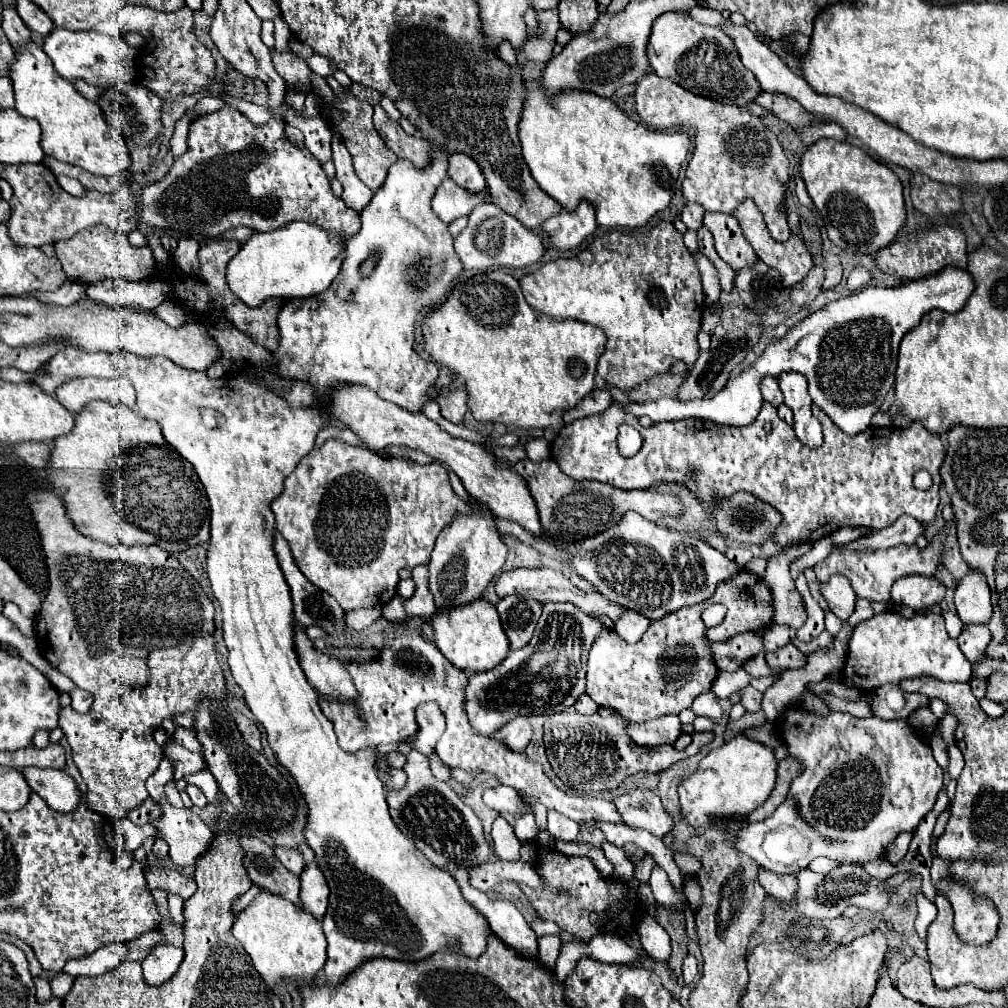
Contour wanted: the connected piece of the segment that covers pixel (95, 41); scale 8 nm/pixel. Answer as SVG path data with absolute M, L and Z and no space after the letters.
M54 29L44 39L42 49L52 59L56 73L64 79L82 77L92 85L124 85L124 37L120 35Z

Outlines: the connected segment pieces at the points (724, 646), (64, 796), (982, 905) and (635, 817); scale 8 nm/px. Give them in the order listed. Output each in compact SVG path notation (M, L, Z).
M740 633L728 641L708 641L708 647L718 669L736 671L742 667L744 659L750 659L762 651L762 637L756 633Z
M24 769L22 771L28 785L34 793L38 793L44 801L48 801L50 809L56 813L74 813L76 805L82 801L82 793L76 781L58 769Z
M942 879L938 889L942 893L946 893L946 897L950 897L950 903L954 907L954 911L960 913L960 917L954 917L954 929L960 935L962 941L972 943L972 945L982 945L990 939L994 939L996 929L998 929L998 913L994 909L994 905L988 899L976 899L972 897L972 889L968 889L968 885L962 883L954 883L950 879Z
M638 789L618 797L614 803L622 821L632 829L646 829L656 837L664 837L672 829L672 817L664 811L660 797L654 791Z

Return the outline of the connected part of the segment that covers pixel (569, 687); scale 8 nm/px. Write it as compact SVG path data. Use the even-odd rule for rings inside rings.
M546 603L534 637L524 649L510 651L508 657L490 671L470 675L464 687L464 709L476 735L490 737L516 715L530 717L570 709L586 689L588 653L602 629L600 619L582 613L582 609L572 603ZM532 661L540 667L530 667Z

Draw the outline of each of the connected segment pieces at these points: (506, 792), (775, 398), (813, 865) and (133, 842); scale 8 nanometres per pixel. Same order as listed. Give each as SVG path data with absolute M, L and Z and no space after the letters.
M492 787L484 793L484 803L492 809L496 809L498 813L510 813L510 815L526 815L526 813L534 813L532 805L526 803L520 793L512 787Z
M766 377L766 381L762 381L762 397L764 401L772 403L772 405L780 405L782 403L782 393L780 393L780 385L776 381L776 377Z
M818 857L809 864L808 868L813 872L827 875L832 867L836 867L832 861L826 859L825 857Z
M118 820L114 823L114 830L117 835L121 836L123 841L119 844L121 850L130 851L134 853L146 837L150 835L158 835L158 829L154 825L134 825L132 821Z

